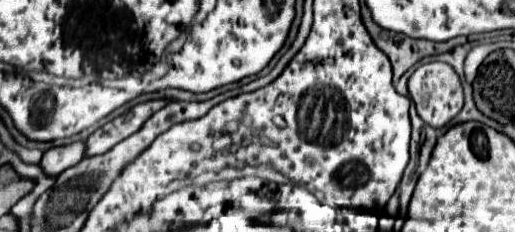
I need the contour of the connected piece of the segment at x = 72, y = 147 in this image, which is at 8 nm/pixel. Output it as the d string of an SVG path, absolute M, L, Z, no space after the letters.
M82 141L62 145L62 147L52 147L42 155L40 167L48 177L56 177L62 171L66 171L68 167L76 165L82 159L82 153L84 153L84 143Z

